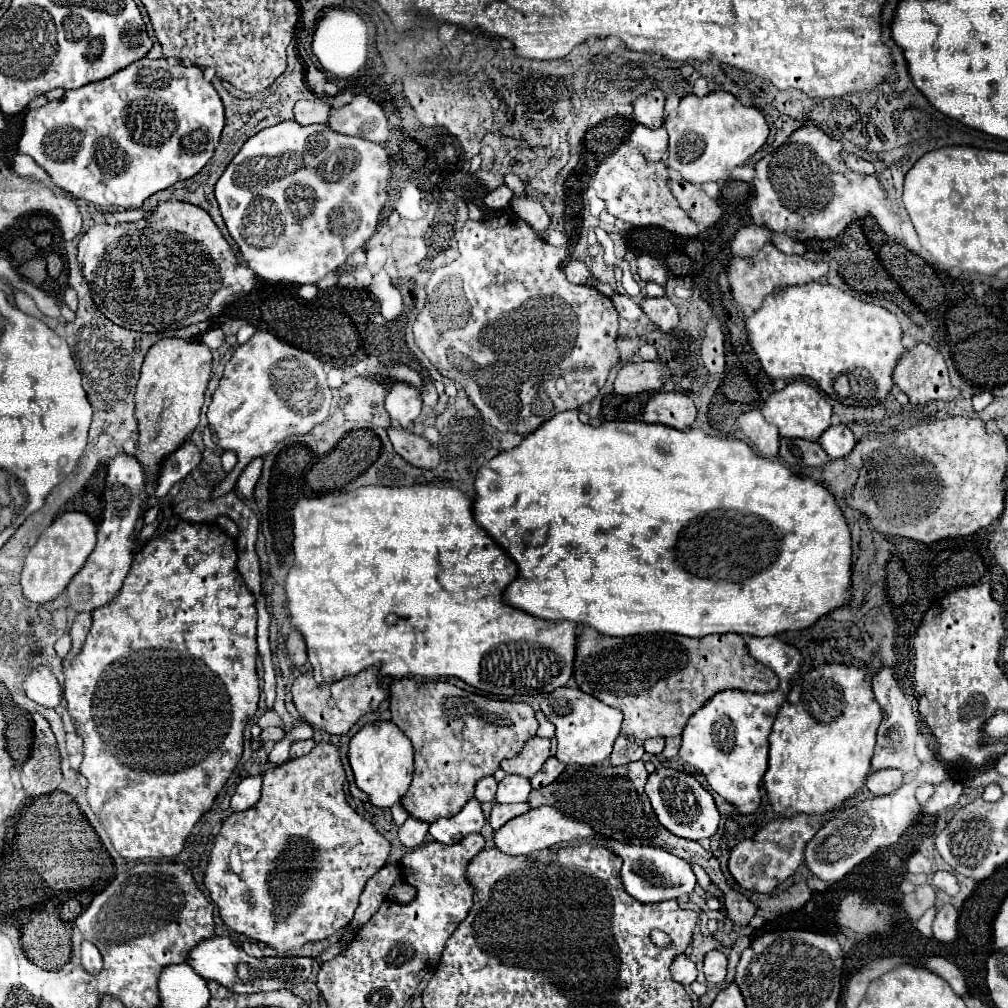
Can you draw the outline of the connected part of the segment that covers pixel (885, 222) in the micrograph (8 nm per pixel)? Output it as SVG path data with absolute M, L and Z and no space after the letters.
M806 125L796 129L784 145L754 165L756 197L750 203L752 221L770 231L784 231L804 242L808 239L831 239L832 233L838 235L838 231L846 229L850 219L874 217L884 233L902 243L900 221L888 205L884 189L866 187L866 177L852 173L842 163L840 149L842 143L830 139L818 127Z

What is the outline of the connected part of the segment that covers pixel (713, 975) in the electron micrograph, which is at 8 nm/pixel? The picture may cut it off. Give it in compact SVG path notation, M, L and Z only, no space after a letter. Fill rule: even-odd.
M708 951L706 953L706 959L704 959L704 975L706 975L706 981L712 983L712 985L720 985L726 977L726 955L722 951Z

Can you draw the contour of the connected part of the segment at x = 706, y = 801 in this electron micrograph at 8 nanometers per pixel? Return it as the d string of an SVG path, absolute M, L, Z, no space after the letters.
M658 767L654 773L648 775L648 783L644 789L660 825L666 827L670 833L684 839L698 841L704 837L712 837L718 831L720 813L714 805L714 799L692 775L686 775L676 769Z

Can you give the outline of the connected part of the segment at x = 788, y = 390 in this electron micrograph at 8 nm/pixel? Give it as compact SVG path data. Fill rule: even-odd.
M794 381L794 383L788 383L782 391L770 395L766 405L762 407L762 415L766 417L768 423L778 427L783 438L818 441L820 435L830 427L832 407L812 385L808 385L806 381Z

